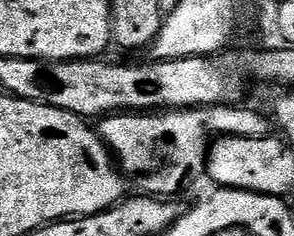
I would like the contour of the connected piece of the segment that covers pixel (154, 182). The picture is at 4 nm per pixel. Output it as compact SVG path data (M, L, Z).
M243 104L207 105L197 109L165 109L150 113L117 113L103 118L99 122L98 132L104 144L108 146L119 168L129 178L136 180L141 194L172 199L184 185L188 176L196 177L203 174L210 152L210 142L217 137L245 137L246 139L262 139L273 132L274 125L256 109L243 109Z

